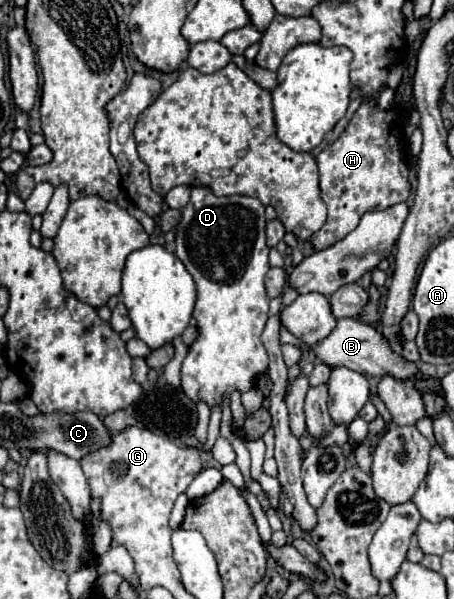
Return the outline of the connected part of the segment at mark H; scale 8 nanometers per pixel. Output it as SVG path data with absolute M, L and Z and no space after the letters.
M376 97L364 99L360 109L350 119L344 133L316 157L320 167L322 201L328 207L328 219L320 231L310 237L314 251L322 251L348 235L360 217L374 207L390 207L410 197L410 167L408 167L408 137L404 135L404 111L380 109Z

